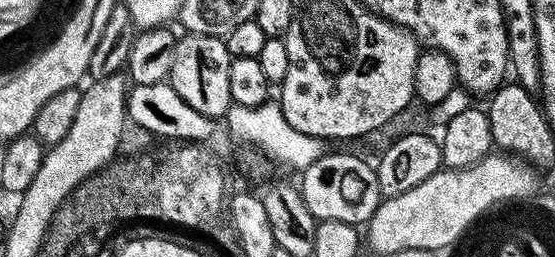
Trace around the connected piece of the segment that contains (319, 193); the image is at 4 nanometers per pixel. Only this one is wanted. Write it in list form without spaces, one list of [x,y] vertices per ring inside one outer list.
[[[326,152],[311,168],[307,168],[300,175],[299,189],[307,208],[311,208],[314,218],[318,220],[343,220],[343,224],[351,224],[360,227],[368,223],[371,215],[377,211],[377,205],[383,201],[383,195],[379,188],[376,169],[368,166],[357,154],[333,154]]]

